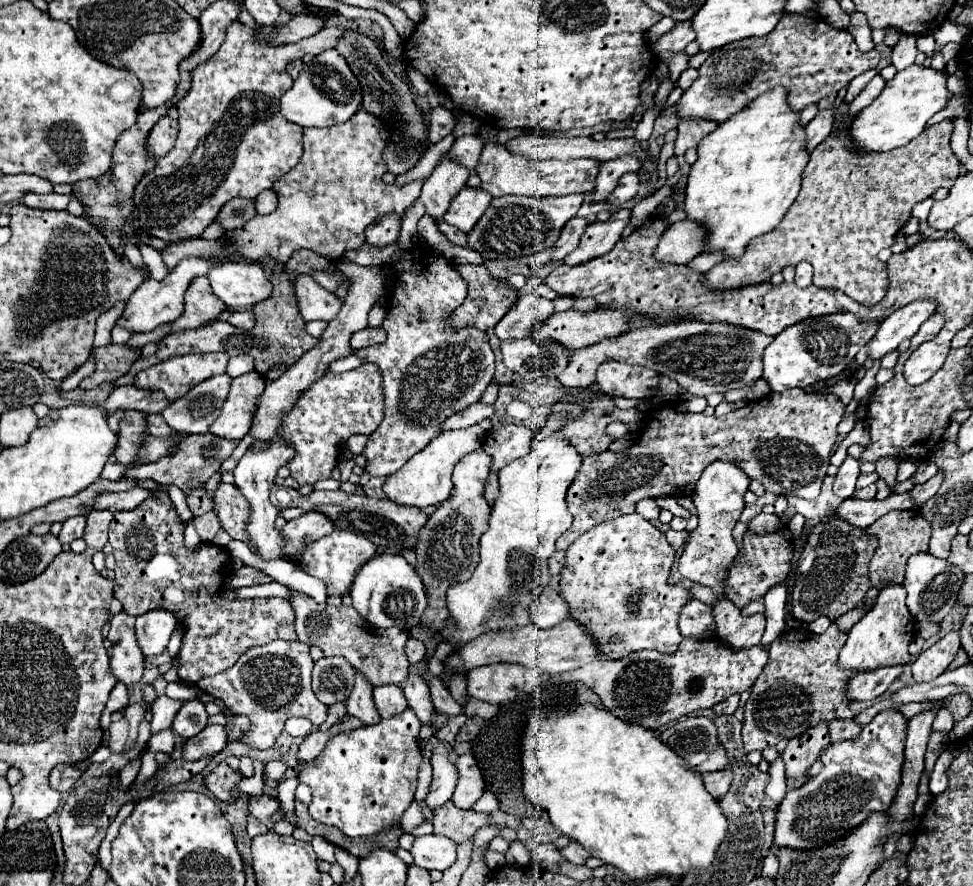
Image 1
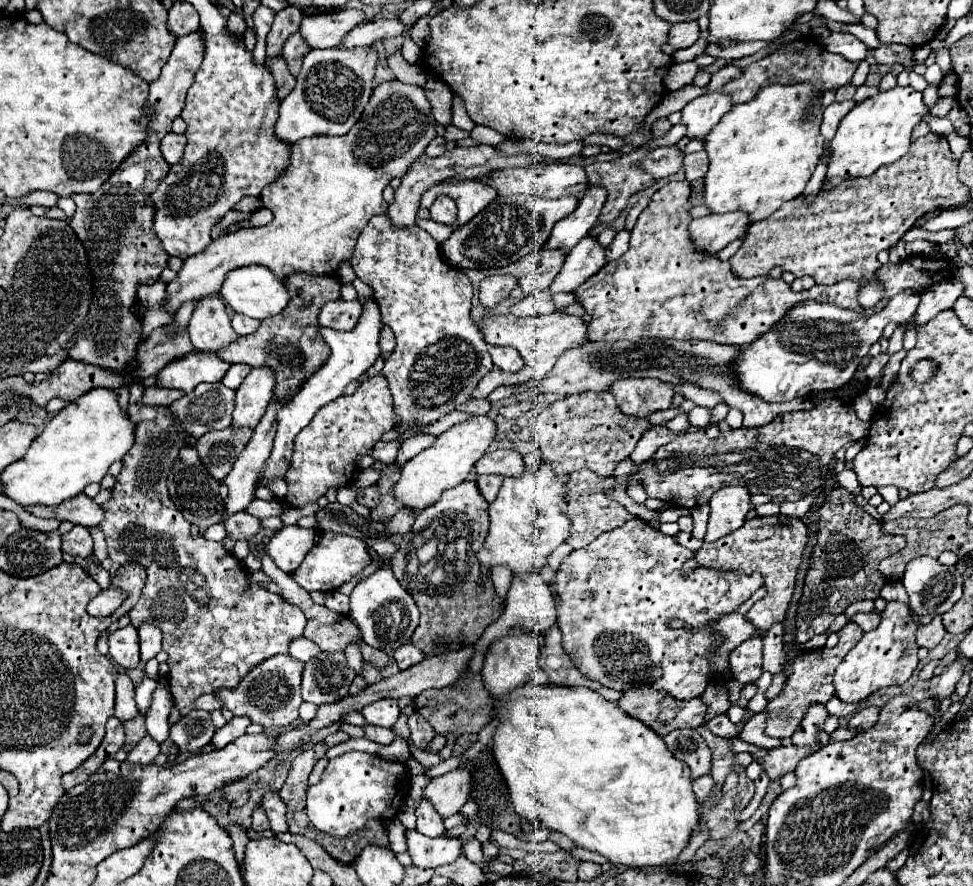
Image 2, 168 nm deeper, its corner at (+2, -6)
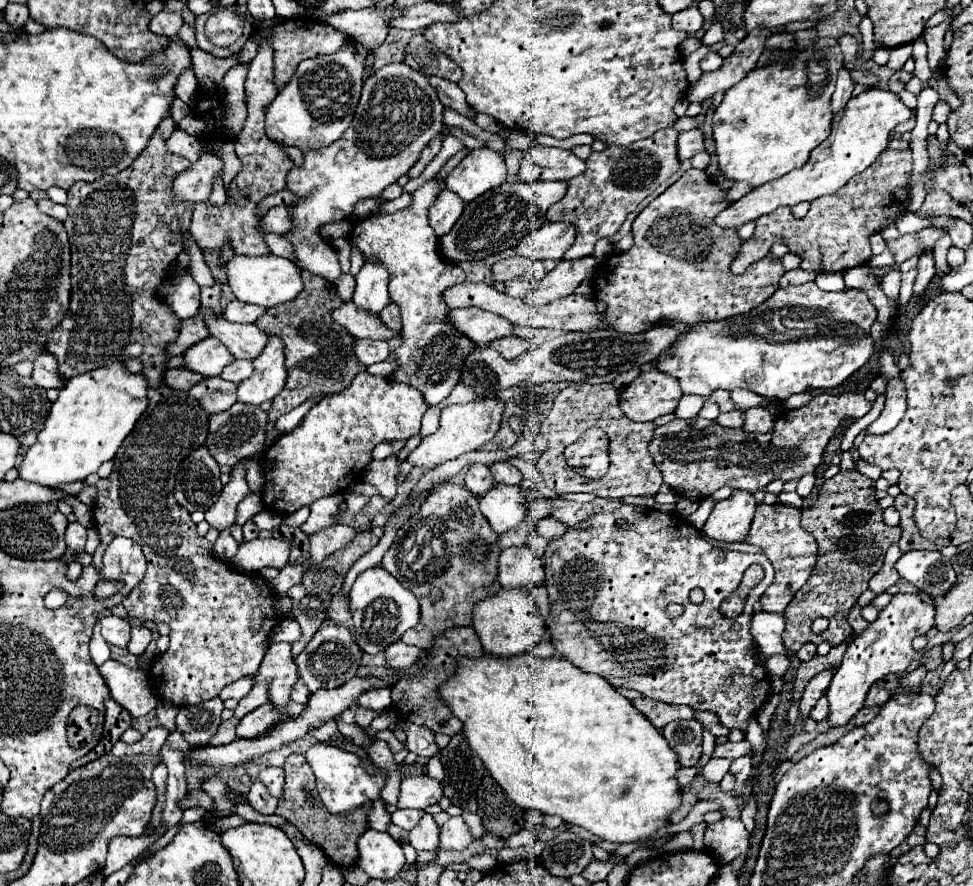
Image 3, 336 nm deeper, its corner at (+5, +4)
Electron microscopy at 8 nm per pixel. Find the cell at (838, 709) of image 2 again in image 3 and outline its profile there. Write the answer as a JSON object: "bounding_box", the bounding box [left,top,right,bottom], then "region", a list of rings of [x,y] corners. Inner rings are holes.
{"bounding_box":[811,695,829,721],"region":[[[823,695],[823,697],[819,699],[819,703],[815,705],[815,709],[811,711],[811,717],[813,717],[815,721],[823,721],[823,719],[827,717],[827,713],[829,713],[829,701],[827,701],[827,697]]]}

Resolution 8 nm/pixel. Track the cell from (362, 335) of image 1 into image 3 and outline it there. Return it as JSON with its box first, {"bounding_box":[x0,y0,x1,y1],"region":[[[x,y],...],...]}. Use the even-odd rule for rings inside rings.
{"bounding_box":[379,303,401,331],"region":[[[389,303],[389,305],[379,313],[379,317],[381,317],[381,321],[383,321],[389,329],[393,329],[393,331],[399,331],[399,329],[401,329],[399,309],[397,309],[393,303]]]}

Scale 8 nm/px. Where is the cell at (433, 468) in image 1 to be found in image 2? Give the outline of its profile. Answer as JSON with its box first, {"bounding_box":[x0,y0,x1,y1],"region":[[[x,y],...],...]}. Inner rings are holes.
{"bounding_box":[394,417,496,511],"region":[[[470,417],[458,425],[452,425],[448,431],[438,435],[438,439],[428,449],[418,453],[402,467],[402,479],[394,487],[394,497],[406,507],[414,507],[418,511],[430,507],[430,503],[436,503],[446,489],[466,481],[470,469],[494,441],[494,435],[496,425],[490,417]]]}

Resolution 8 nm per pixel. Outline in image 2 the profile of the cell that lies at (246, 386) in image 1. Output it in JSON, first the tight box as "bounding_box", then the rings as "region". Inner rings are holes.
{"bounding_box":[234,367,276,427],"region":[[[256,367],[236,389],[236,409],[234,409],[234,427],[256,427],[266,407],[274,399],[276,377],[270,367]]]}

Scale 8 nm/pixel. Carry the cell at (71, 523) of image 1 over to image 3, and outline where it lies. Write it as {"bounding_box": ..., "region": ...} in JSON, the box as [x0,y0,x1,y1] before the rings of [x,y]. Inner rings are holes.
{"bounding_box":[65,523,87,553],"region":[[[69,523],[65,531],[65,543],[71,551],[83,553],[85,551],[85,541],[87,541],[87,529],[81,523]]]}

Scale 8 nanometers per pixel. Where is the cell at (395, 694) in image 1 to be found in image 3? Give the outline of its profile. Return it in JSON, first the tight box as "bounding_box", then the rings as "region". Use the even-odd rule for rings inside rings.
{"bounding_box":[359,689,391,711],"region":[[[389,689],[365,691],[359,697],[359,705],[363,709],[371,709],[371,711],[385,711],[391,707],[391,693],[389,693]]]}

